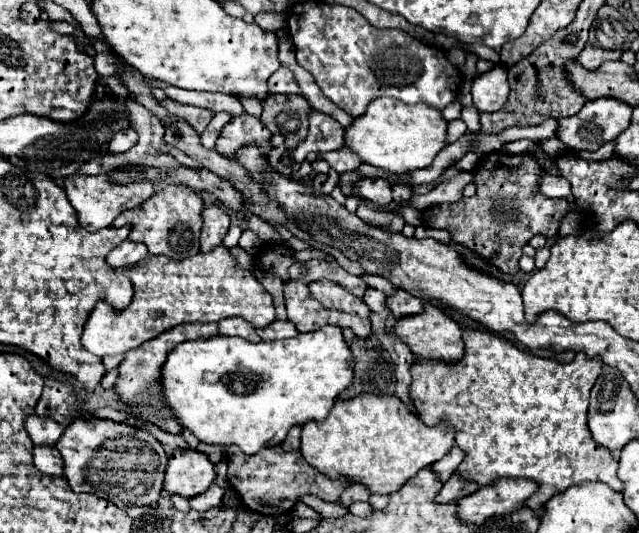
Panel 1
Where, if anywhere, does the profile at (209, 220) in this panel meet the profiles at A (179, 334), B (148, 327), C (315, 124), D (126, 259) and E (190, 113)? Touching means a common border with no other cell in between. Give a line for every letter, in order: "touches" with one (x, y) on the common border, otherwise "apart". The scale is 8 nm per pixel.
A: apart
B: touches (211, 249)
C: apart
D: apart
E: apart

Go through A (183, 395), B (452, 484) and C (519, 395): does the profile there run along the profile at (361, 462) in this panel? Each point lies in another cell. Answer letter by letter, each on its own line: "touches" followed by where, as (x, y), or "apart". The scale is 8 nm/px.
A: touches (323, 419)
B: apart
C: touches (437, 425)

